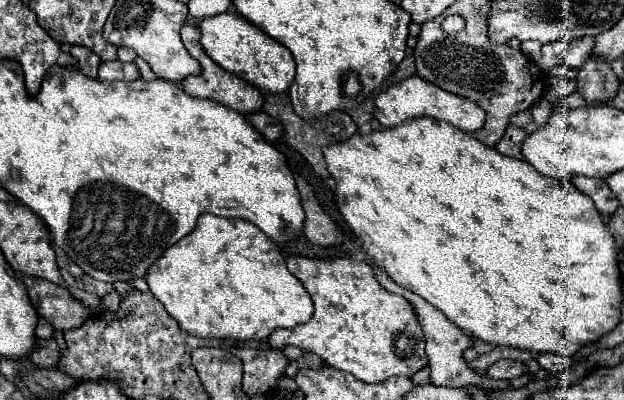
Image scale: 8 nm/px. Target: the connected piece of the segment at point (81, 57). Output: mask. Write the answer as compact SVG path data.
M73 45L73 47L71 47L71 55L73 55L73 59L77 61L77 69L79 69L83 75L87 75L87 77L91 77L91 79L97 79L97 69L99 69L101 59L99 59L93 51L89 51L87 47Z

